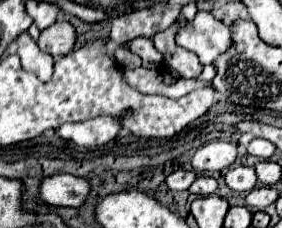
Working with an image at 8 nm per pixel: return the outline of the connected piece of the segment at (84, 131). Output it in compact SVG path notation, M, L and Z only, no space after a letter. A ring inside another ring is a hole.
M93 117L93 119L85 119L79 123L65 123L63 127L57 129L57 133L67 139L73 141L81 147L93 147L93 145L105 145L111 139L117 137L117 133L121 131L123 119L119 117Z

